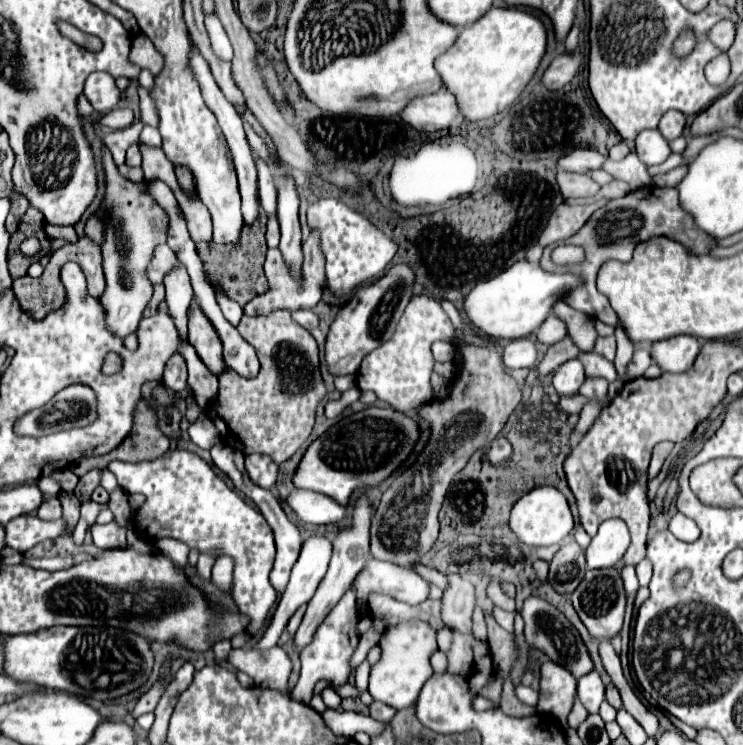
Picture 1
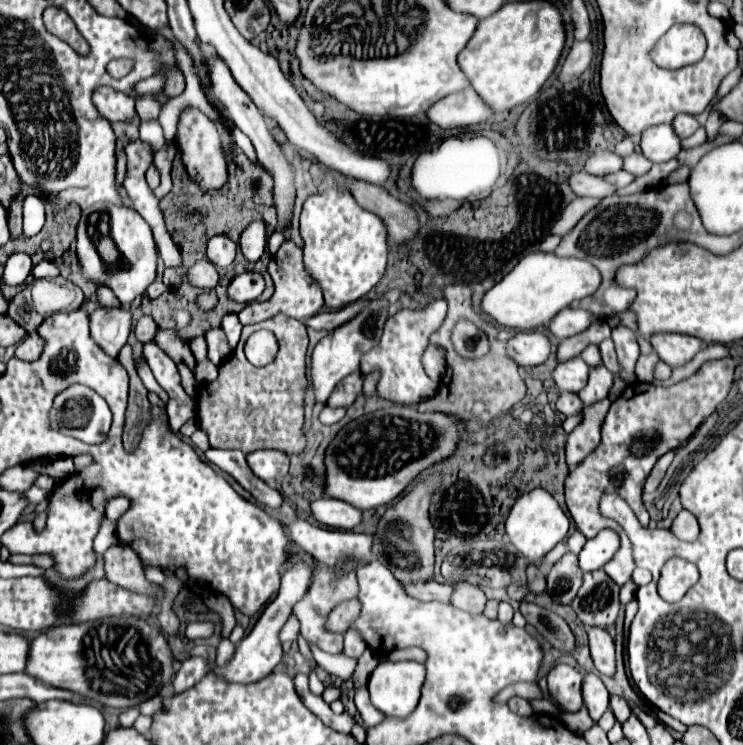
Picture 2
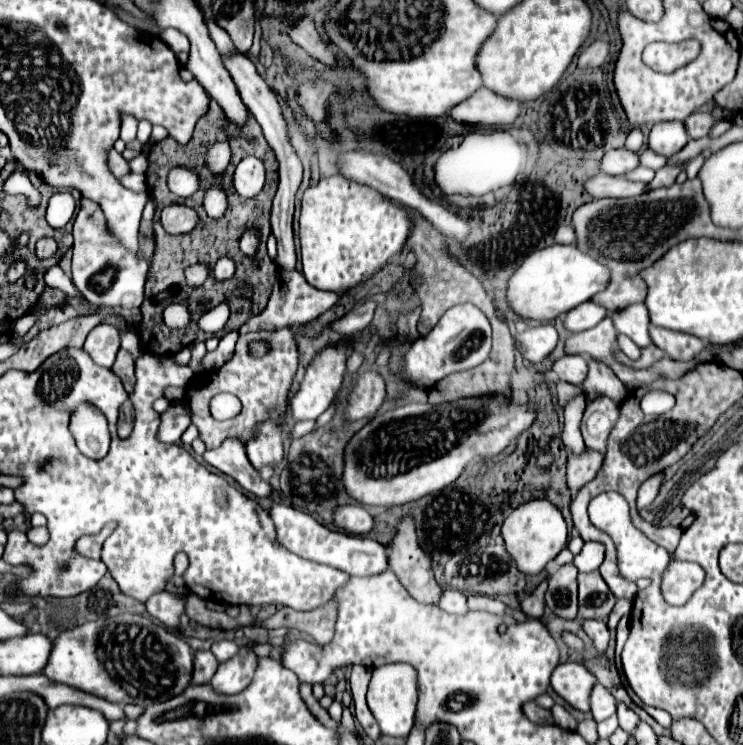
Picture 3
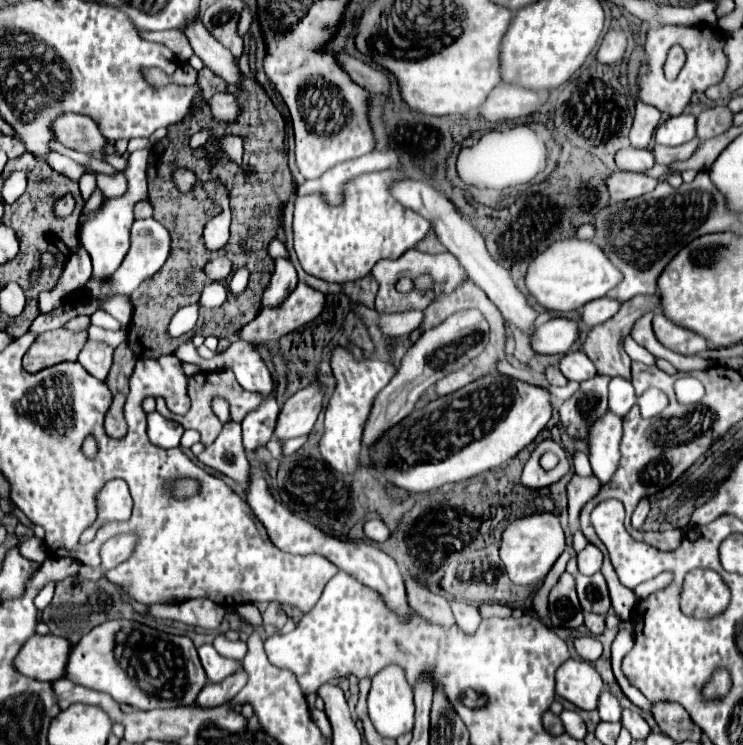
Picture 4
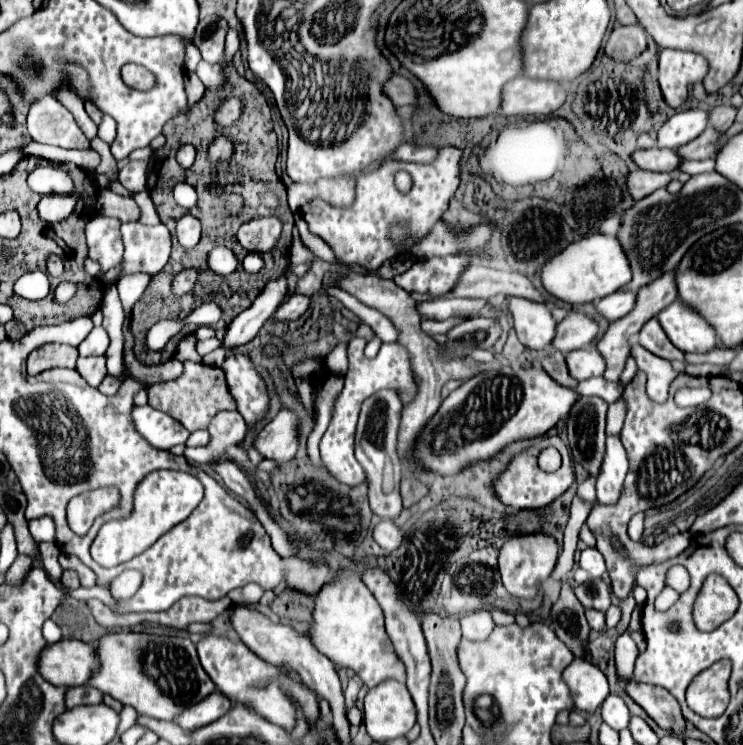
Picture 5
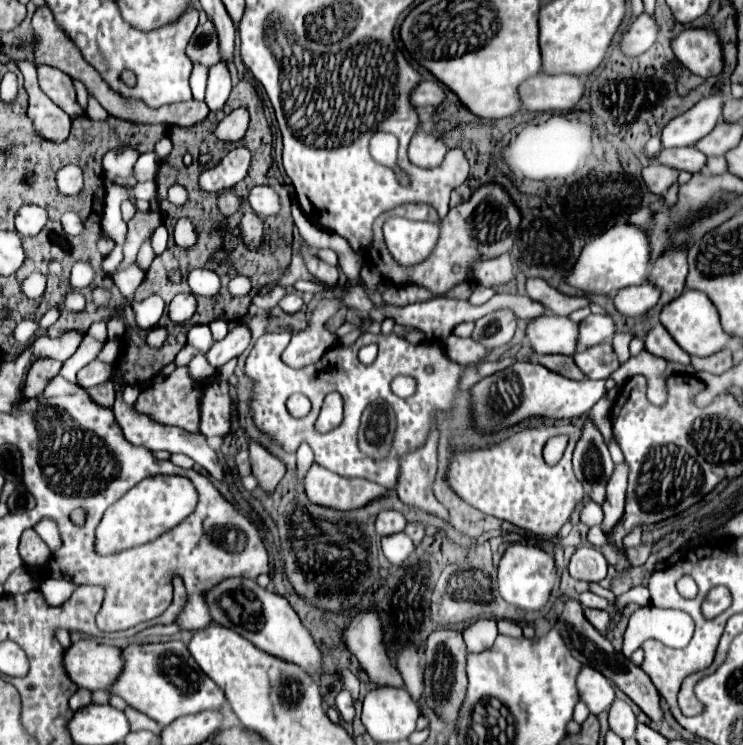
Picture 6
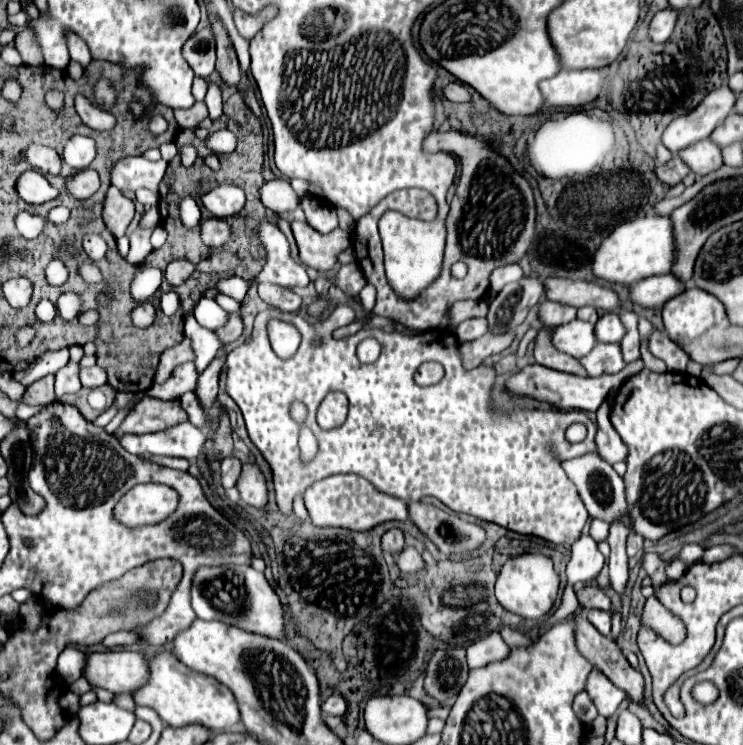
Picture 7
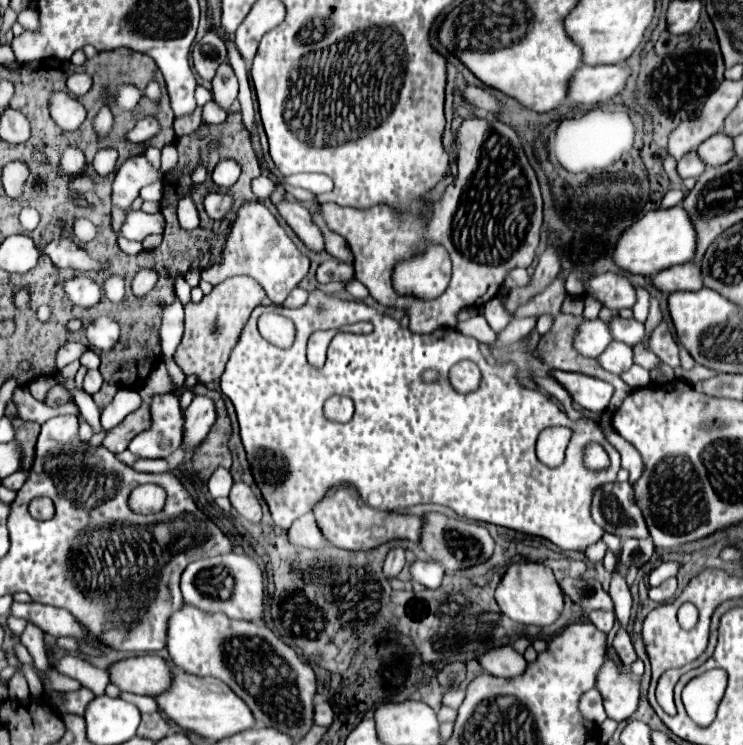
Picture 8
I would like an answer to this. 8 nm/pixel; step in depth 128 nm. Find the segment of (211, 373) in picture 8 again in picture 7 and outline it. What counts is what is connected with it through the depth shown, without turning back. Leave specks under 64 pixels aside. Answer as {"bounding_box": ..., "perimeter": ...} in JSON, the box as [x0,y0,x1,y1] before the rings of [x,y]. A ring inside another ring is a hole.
{"bounding_box":[154,314,244,384],"perimeter":[[[230,314],[230,322],[224,328],[216,330],[216,334],[220,336],[220,340],[222,340],[224,346],[232,344],[236,338],[240,338],[242,332],[244,332],[244,324],[242,324],[242,320],[236,320],[234,314]],[[184,338],[178,346],[174,348],[168,348],[162,358],[160,358],[160,366],[156,370],[156,376],[154,376],[154,382],[156,384],[162,384],[168,380],[168,376],[172,374],[172,370],[178,366],[178,364],[184,364],[188,360],[194,360],[194,354],[190,350],[190,340]]]}

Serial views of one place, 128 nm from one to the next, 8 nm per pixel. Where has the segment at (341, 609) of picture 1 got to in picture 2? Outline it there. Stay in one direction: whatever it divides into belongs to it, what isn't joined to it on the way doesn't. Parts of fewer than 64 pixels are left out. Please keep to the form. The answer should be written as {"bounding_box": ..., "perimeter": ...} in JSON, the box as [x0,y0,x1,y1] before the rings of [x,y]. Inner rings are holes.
{"bounding_box":[292,566,358,654],"perimeter":[[[318,566],[308,594],[294,606],[292,612],[300,622],[300,634],[304,640],[308,640],[310,644],[316,644],[316,646],[318,646],[320,650],[324,650],[324,652],[340,654],[342,648],[344,648],[344,644],[342,644],[342,642],[344,642],[344,634],[328,632],[328,630],[326,630],[326,620],[328,620],[328,614],[330,614],[340,602],[350,600],[350,598],[356,598],[356,596],[358,596],[358,582],[356,582],[354,572],[350,572],[348,576],[342,576],[342,578],[338,580],[338,578],[332,576],[332,570],[330,570],[330,568]]]}

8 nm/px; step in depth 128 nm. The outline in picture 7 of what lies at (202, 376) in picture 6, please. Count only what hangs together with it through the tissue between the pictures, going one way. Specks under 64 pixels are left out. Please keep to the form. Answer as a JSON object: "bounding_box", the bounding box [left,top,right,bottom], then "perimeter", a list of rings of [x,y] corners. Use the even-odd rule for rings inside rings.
{"bounding_box":[150,362,198,398],"perimeter":[[[186,362],[174,368],[172,376],[164,384],[156,384],[150,394],[156,398],[180,398],[188,390],[196,390],[198,370],[194,362]]]}

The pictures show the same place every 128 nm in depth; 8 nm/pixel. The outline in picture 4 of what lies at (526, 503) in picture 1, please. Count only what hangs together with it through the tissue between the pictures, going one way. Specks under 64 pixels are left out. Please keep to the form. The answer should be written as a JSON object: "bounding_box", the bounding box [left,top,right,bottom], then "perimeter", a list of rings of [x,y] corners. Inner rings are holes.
{"bounding_box":[500,512,566,586],"perimeter":[[[534,512],[512,520],[504,528],[500,558],[514,584],[538,586],[548,574],[548,570],[552,568],[552,564],[558,560],[558,556],[564,552],[564,548],[566,548],[566,536],[564,536],[560,518],[552,512]]]}

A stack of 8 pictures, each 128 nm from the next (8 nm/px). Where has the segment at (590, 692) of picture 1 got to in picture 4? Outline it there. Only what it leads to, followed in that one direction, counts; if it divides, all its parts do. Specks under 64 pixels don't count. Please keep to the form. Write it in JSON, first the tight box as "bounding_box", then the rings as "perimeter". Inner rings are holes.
{"bounding_box":[598,690,622,722],"perimeter":[[[604,690],[598,698],[598,714],[600,714],[600,720],[604,720],[604,722],[620,722],[622,708],[620,708],[616,696],[612,696],[608,690]]]}

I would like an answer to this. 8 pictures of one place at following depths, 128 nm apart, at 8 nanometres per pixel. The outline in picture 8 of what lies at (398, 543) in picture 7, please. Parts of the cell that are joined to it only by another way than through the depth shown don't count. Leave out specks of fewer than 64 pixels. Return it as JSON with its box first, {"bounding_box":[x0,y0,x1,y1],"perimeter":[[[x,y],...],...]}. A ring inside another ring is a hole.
{"bounding_box":[384,548,406,578],"perimeter":[[[392,548],[392,550],[388,552],[388,556],[386,556],[386,562],[384,562],[384,574],[386,574],[388,578],[392,578],[392,576],[396,576],[396,574],[402,570],[404,564],[406,564],[404,550],[402,550],[402,548]]]}

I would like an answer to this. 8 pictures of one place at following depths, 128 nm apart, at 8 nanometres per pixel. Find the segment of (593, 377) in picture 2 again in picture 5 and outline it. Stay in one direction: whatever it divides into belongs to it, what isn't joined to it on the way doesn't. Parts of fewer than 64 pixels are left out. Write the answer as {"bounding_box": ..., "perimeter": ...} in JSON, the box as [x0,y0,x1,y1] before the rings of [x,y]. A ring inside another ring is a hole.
{"bounding_box":[596,436,628,504],"perimeter":[[[606,436],[604,462],[596,476],[598,502],[614,504],[624,488],[626,474],[628,474],[628,458],[620,442],[620,436]]]}

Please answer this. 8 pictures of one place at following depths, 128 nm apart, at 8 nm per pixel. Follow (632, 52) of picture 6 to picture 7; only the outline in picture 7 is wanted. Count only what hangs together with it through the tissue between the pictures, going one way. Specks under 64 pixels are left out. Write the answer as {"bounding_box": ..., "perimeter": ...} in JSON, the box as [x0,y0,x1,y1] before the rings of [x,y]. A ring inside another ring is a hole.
{"bounding_box":[648,8,678,44],"perimeter":[[[668,8],[668,10],[662,10],[662,12],[656,12],[650,20],[650,26],[648,26],[648,36],[650,36],[650,42],[654,44],[660,44],[660,42],[666,42],[674,30],[674,24],[676,24],[676,18],[678,18],[678,12]]]}

